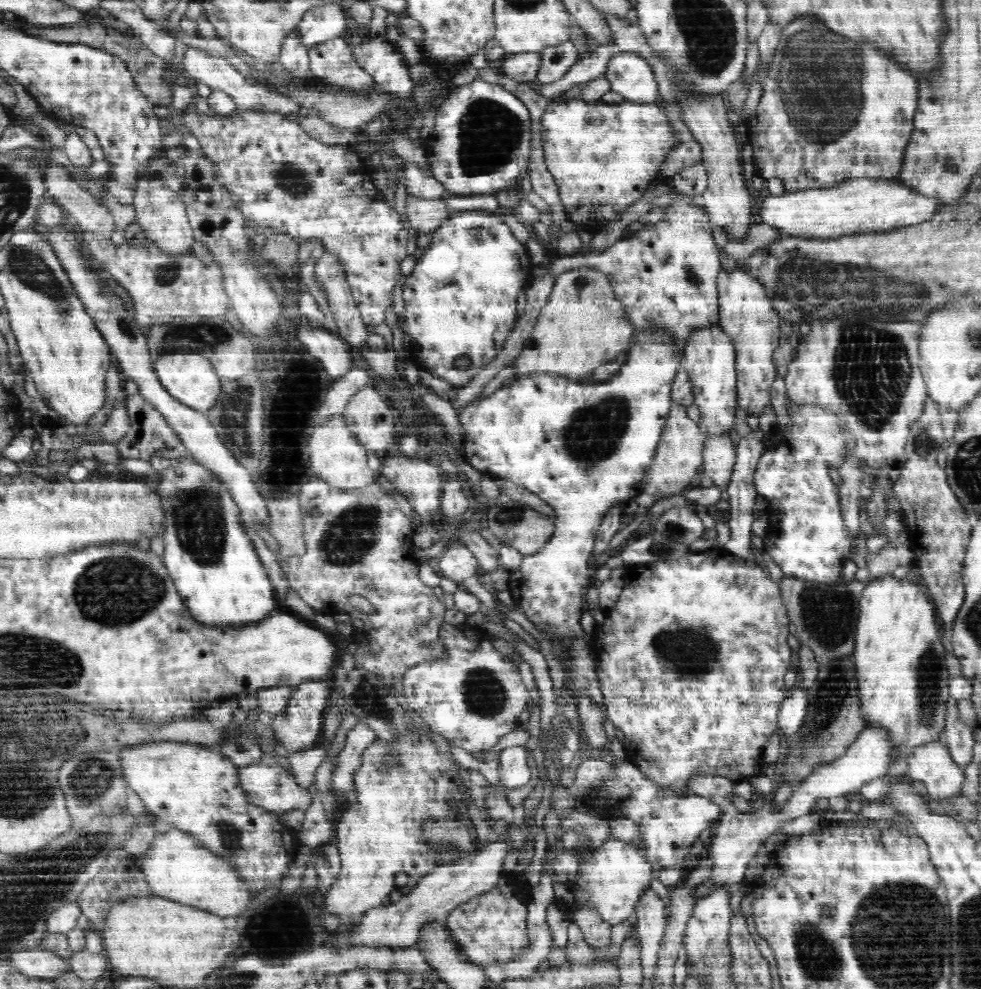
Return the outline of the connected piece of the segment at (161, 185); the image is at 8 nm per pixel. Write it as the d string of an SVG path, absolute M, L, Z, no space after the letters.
M145 175L140 178L132 204L136 211L135 222L143 228L146 238L154 241L160 250L172 255L183 255L192 251L195 236L186 207L178 193L170 190L160 175Z

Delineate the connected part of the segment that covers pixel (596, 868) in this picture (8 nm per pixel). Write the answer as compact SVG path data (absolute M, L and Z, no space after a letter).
M612 836L607 838L600 849L591 850L591 856L582 858L578 866L579 870L575 877L577 881L568 885L574 894L574 916L578 906L592 905L596 907L596 913L604 921L611 925L622 923L634 915L641 894L650 889L650 878L652 878L650 863L636 847Z

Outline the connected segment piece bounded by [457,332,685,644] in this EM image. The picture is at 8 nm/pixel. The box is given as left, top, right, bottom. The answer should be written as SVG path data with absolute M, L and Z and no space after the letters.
M664 332L652 333L636 333L632 334L631 344L627 348L626 363L620 367L616 375L612 377L610 382L601 381L584 381L578 382L570 380L562 375L555 374L529 374L522 378L517 378L512 381L509 387L500 387L494 393L483 396L475 396L464 408L463 411L457 413L458 420L464 428L463 445L461 447L463 452L463 460L468 463L472 468L478 470L485 476L493 478L502 478L512 481L515 485L527 488L530 492L536 494L544 499L552 509L554 509L554 518L552 519L555 525L555 532L551 540L536 554L528 555L522 560L522 564L518 571L511 572L509 591L512 593L513 600L516 602L520 610L524 610L526 617L534 623L538 630L544 633L550 633L552 637L580 638L584 642L590 642L592 637L587 634L580 626L580 616L586 610L585 604L585 590L592 584L588 562L593 557L594 544L596 542L596 534L598 528L605 518L610 506L614 504L627 503L634 500L638 493L642 490L642 478L646 476L650 462L654 458L654 452L658 448L658 440L662 438L663 427L666 426L666 418L670 412L673 404L672 397L672 382L674 376L681 368L682 358L684 358L682 348L674 345L674 341L670 341L670 337Z

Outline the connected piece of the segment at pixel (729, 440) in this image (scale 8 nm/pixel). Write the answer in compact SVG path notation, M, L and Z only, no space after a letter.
M710 437L702 452L702 474L711 478L721 490L727 490L736 458L736 437Z

